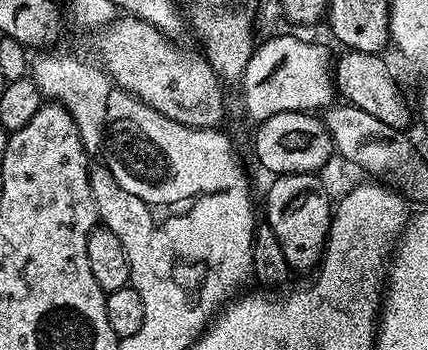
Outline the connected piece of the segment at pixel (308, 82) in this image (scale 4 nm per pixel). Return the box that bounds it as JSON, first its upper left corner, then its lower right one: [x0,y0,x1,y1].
[240,37,336,123]

